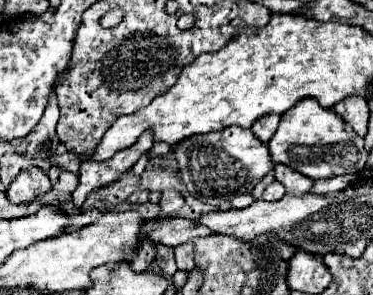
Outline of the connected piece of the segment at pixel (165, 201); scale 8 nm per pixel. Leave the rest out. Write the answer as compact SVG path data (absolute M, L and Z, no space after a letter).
M164 191L158 205L160 205L160 211L162 211L160 219L164 219L164 217L174 215L184 205L184 199L182 199L182 195L178 191Z

